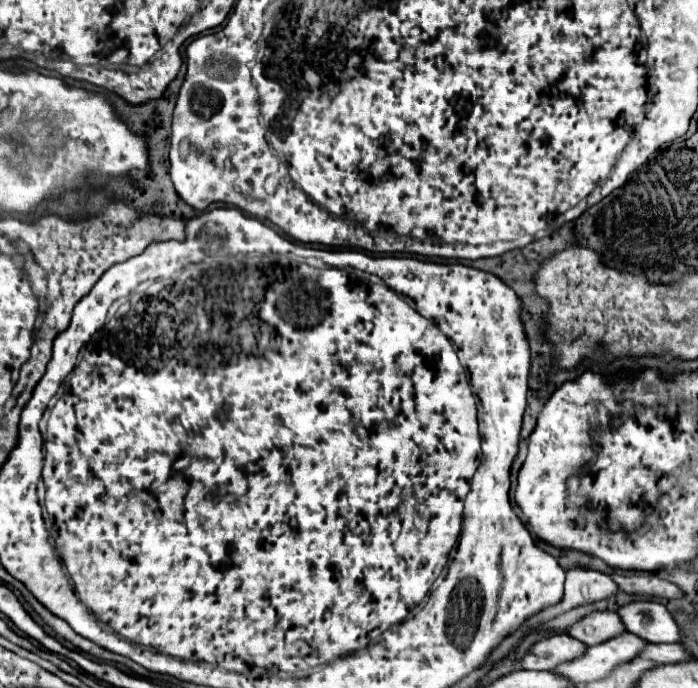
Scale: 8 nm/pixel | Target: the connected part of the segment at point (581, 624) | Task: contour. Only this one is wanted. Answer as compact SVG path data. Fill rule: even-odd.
M594 611L592 615L584 617L576 625L572 625L566 633L584 641L586 645L600 645L600 643L610 641L612 637L618 637L618 635L626 633L626 627L620 621L618 613Z

